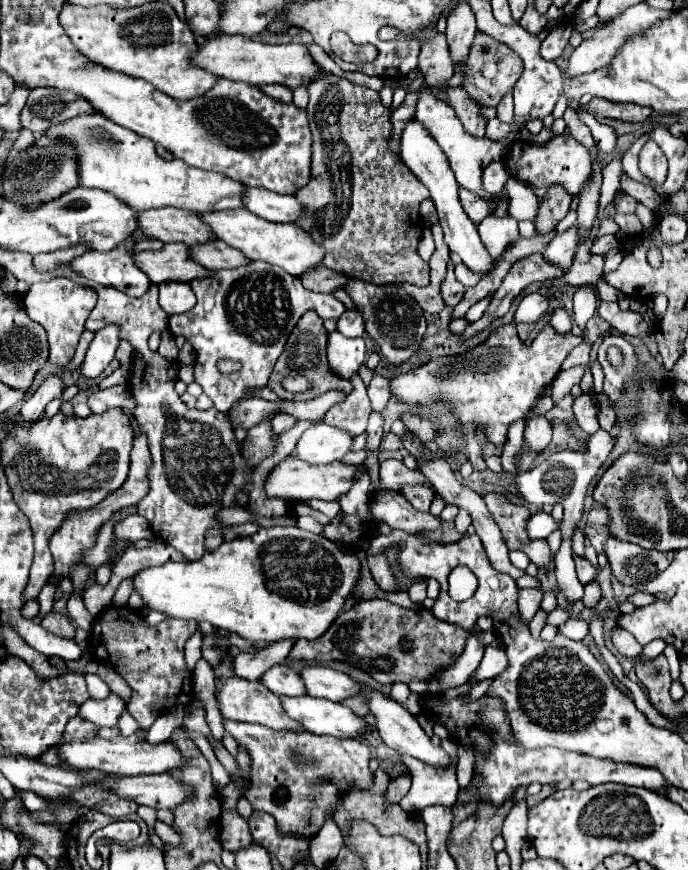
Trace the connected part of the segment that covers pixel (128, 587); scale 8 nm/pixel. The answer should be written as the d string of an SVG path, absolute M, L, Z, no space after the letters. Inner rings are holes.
M127 578L121 582L119 588L115 592L112 603L116 606L125 605L133 592L133 578Z

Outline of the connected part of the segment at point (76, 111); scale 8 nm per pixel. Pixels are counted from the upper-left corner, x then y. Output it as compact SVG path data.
M33 88L21 112L21 126L39 136L51 126L89 112L97 110L91 108L89 100L83 96L73 96L73 92L57 92L53 88Z

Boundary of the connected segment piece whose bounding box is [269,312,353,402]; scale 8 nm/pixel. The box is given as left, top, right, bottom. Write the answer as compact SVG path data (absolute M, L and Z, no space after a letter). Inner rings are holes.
M307 312L301 316L301 320L297 322L293 334L289 336L287 340L287 346L283 350L283 354L279 356L273 372L271 372L271 382L269 382L269 390L273 390L279 398L283 400L293 400L293 394L289 394L287 390L281 388L281 380L287 378L287 376L293 376L293 374L301 374L305 376L309 382L311 382L311 390L305 392L305 394L299 394L295 396L297 400L313 400L329 390L341 390L345 394L349 394L353 390L353 384L349 380L343 380L339 376L335 376L331 370L329 370L329 364L327 364L327 356L325 356L325 346L327 346L327 330L323 328L323 320L315 314L315 312Z

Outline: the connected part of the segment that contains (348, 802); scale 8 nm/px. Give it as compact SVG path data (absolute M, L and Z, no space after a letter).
M377 768L375 772L375 780L373 780L373 788L369 790L351 790L349 794L345 794L341 808L335 812L337 824L341 830L345 830L349 826L349 820L353 818L363 818L371 824L377 826L381 836L405 836L407 840L413 840L413 844L419 846L421 854L427 854L427 842L425 842L425 824L423 822L415 822L413 814L407 814L401 806L395 806L393 802L385 799L385 790L391 781L388 774L385 774L383 768Z

